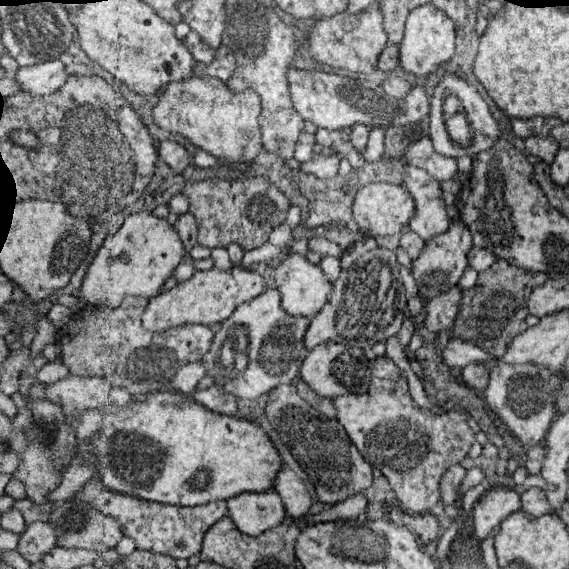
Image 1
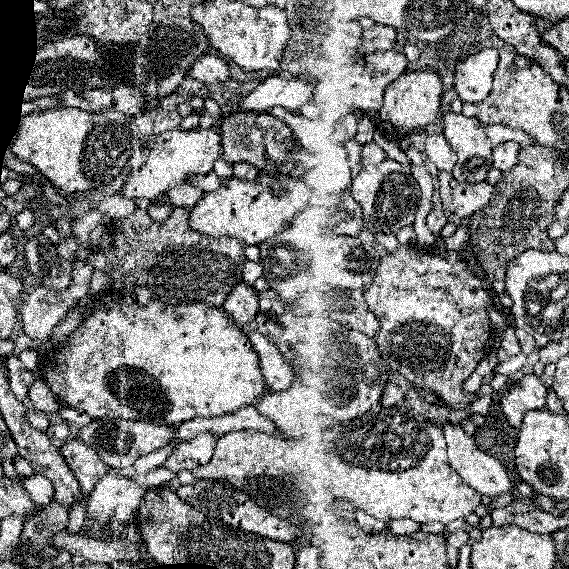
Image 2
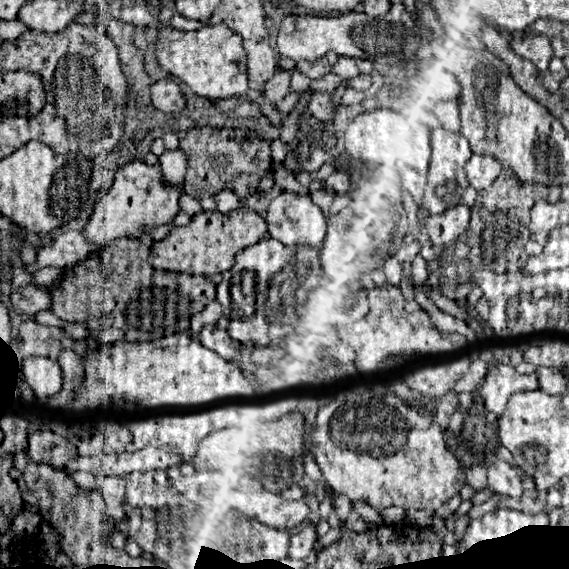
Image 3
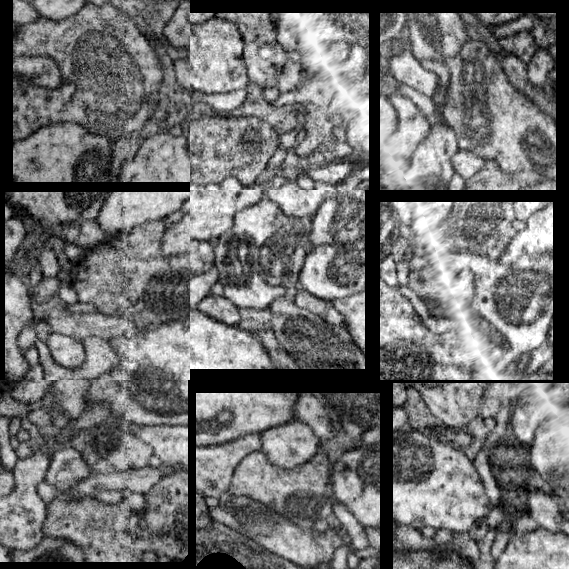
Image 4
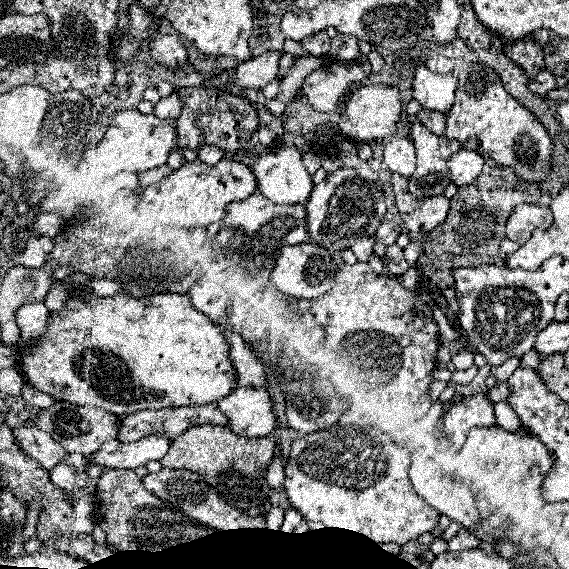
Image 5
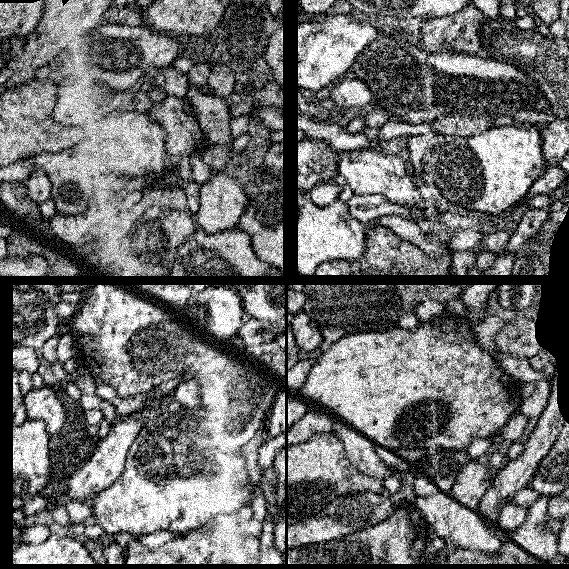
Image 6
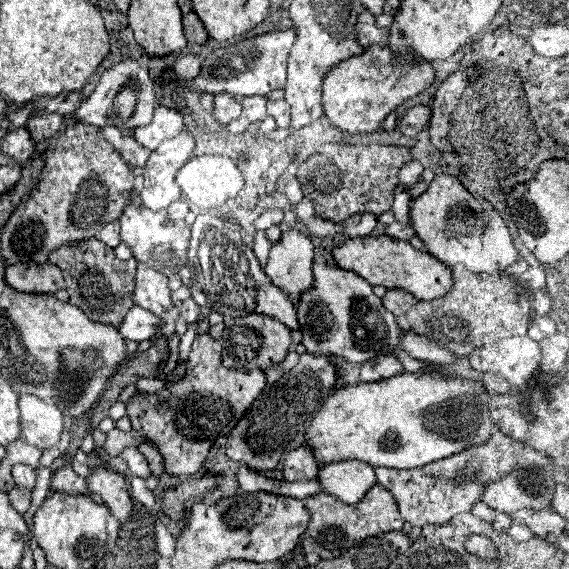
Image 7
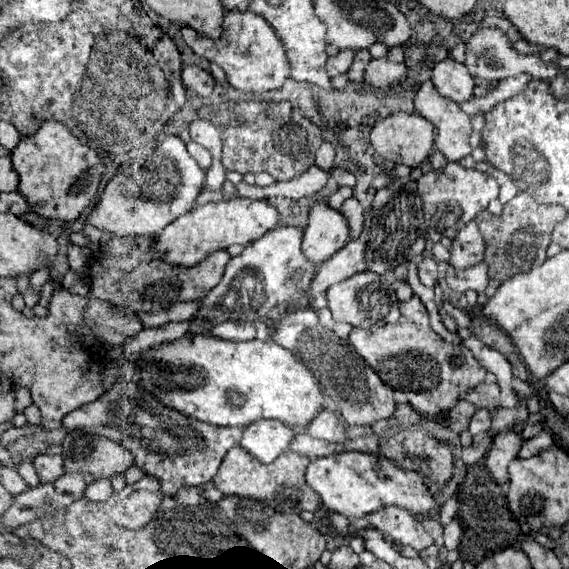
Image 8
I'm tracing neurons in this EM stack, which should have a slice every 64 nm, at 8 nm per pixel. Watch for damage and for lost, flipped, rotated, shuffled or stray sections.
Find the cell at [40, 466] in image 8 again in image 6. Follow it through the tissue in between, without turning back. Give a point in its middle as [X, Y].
[474, 480]

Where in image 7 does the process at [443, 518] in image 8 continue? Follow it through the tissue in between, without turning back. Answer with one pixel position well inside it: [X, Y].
[164, 544]

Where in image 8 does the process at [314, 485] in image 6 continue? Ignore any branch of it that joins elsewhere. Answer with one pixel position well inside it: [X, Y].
[281, 485]

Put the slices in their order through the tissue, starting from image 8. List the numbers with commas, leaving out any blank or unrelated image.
8, 7, 1, 4, 3, 5, 2, 6

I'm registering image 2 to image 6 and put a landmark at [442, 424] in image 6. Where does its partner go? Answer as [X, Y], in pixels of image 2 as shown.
[114, 397]

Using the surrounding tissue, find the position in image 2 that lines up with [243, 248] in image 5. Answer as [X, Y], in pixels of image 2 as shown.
[291, 264]

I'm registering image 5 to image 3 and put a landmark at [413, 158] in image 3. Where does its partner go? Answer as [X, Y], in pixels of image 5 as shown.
[400, 156]

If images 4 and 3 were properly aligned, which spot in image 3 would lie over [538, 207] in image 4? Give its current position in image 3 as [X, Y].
[553, 227]

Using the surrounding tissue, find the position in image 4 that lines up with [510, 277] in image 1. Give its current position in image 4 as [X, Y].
[497, 182]

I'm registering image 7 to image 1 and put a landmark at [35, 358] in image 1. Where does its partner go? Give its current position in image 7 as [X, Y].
[558, 317]

